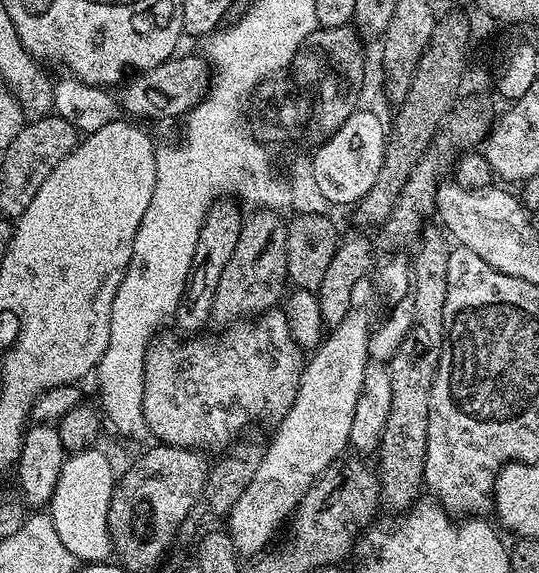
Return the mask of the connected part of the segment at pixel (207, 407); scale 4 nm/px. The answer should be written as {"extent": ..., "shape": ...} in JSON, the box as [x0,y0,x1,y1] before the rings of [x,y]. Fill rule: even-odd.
{"extent":[143,309,307,452],"shape":[[[284,309],[266,310],[248,320],[232,323],[220,331],[221,338],[189,336],[184,339],[186,342],[180,342],[175,335],[165,333],[158,333],[146,349],[143,376],[143,416],[148,433],[157,437],[154,439],[158,443],[198,452],[224,451],[233,434],[244,426],[262,422],[272,427],[282,422],[291,404],[295,404],[307,358],[293,339]]]}

